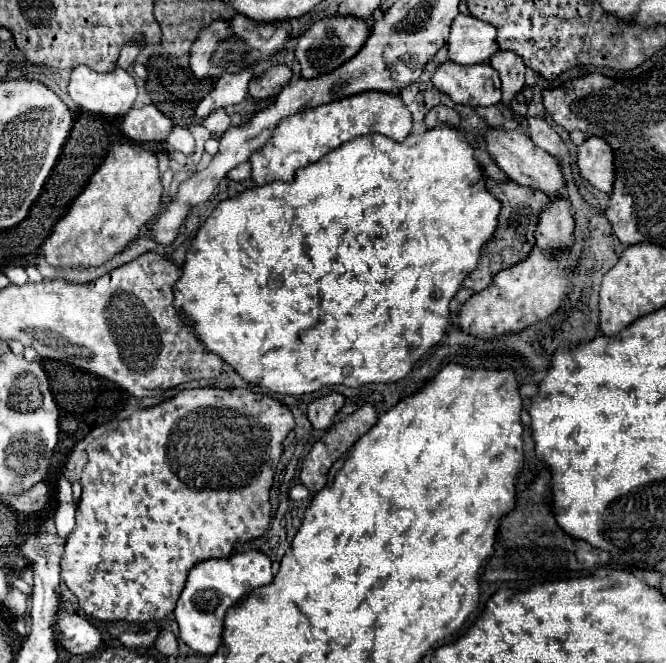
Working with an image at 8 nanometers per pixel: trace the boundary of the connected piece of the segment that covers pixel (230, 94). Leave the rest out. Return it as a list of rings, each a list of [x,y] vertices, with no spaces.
[[[244,68],[244,72],[238,72],[238,74],[220,76],[214,90],[198,104],[196,120],[202,120],[212,110],[240,104],[248,94],[250,78],[252,78],[252,68]]]

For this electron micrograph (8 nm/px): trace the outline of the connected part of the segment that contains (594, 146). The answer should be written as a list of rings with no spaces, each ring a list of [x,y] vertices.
[[[596,136],[586,138],[586,142],[578,146],[576,166],[582,178],[596,190],[606,194],[612,192],[614,162],[612,162],[612,150],[606,140],[600,140]]]

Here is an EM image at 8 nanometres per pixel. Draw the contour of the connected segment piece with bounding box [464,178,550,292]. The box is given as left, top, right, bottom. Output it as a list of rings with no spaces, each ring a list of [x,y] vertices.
[[[486,178],[486,188],[488,188],[488,192],[494,198],[500,200],[502,208],[500,208],[498,228],[496,228],[494,236],[482,248],[478,266],[464,280],[464,288],[470,288],[472,292],[484,290],[492,282],[492,278],[496,276],[496,272],[500,272],[504,268],[510,268],[512,264],[524,260],[530,254],[530,250],[534,248],[534,228],[538,224],[538,216],[546,208],[546,204],[550,202],[544,192],[528,188],[528,186],[520,186],[520,184],[512,182],[512,180],[508,180],[508,182],[496,182],[492,178]]]

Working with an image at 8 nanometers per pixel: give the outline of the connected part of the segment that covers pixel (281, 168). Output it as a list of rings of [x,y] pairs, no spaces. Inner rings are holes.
[[[362,92],[356,96],[348,96],[330,104],[322,104],[316,108],[300,110],[298,114],[286,116],[278,122],[268,142],[256,150],[248,162],[252,166],[252,182],[256,186],[264,186],[270,182],[292,182],[296,170],[320,160],[330,150],[338,148],[352,138],[366,134],[382,134],[396,142],[404,140],[412,130],[412,114],[408,120],[408,108],[402,98],[396,94],[384,92]],[[260,172],[260,176],[256,176]]]

